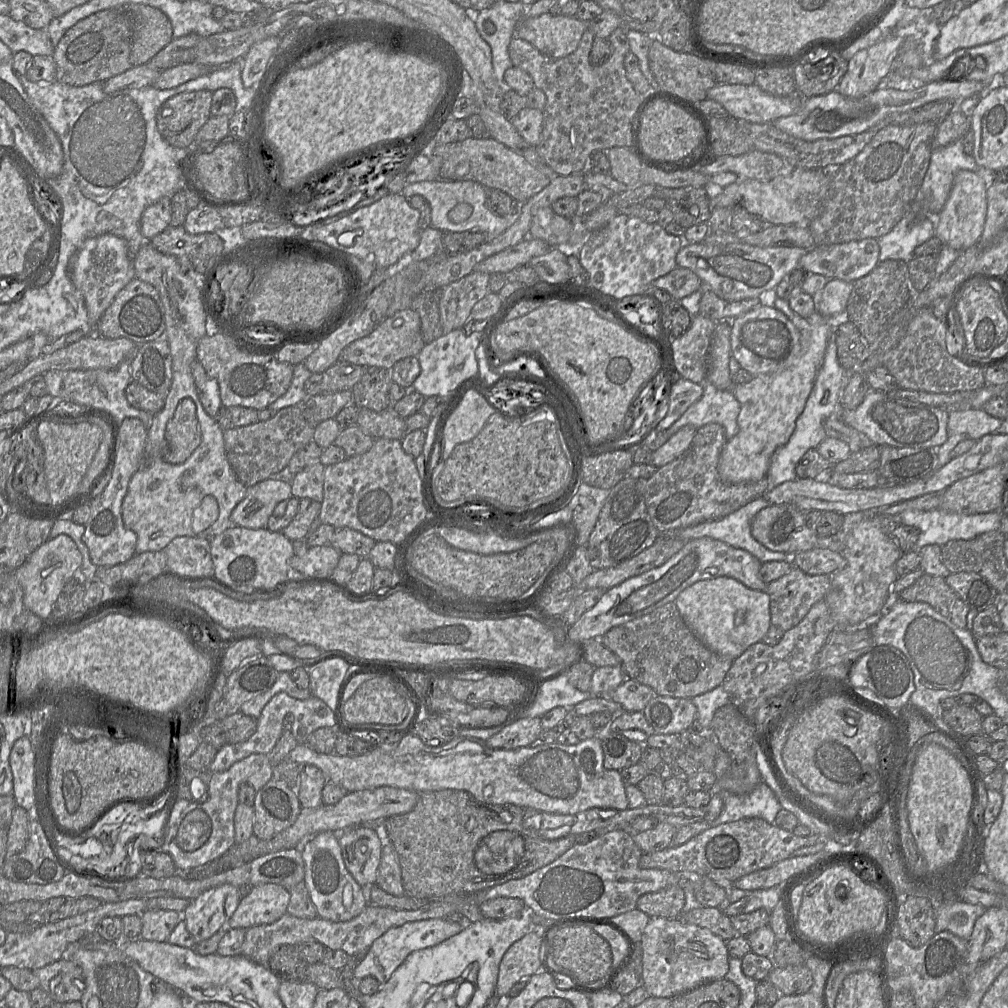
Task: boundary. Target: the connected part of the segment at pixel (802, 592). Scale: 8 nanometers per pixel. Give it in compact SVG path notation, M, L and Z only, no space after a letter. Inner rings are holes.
M792 565L787 574L766 586L772 625L783 631L795 627L830 587L831 575L810 575Z

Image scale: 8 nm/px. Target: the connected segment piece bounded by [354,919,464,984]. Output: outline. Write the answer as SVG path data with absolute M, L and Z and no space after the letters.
M448 919L415 921L391 928L373 942L357 965L354 976L358 979L374 977L379 983L385 984L411 953L438 945L460 933L463 928L460 923Z

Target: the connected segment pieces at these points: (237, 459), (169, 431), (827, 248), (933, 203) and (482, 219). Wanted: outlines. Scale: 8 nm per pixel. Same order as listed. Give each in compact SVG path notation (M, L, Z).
M297 406L282 408L265 421L232 427L224 431L228 461L238 479L251 487L284 469L294 453L313 440L314 427L304 419Z
M190 398L178 404L166 426L167 453L164 460L171 464L184 463L201 443L201 430L196 405Z
M875 238L840 244L819 245L800 258L798 267L829 279L852 283L869 274L879 261L880 247Z
M961 139L936 148L920 187L920 195L931 213L941 212L950 195L954 177L961 170L975 172L984 179L987 186L995 182L995 171L979 166L973 155L966 154Z
M432 180L420 181L406 185L402 194L405 198L414 195L424 197L431 208L431 225L442 232L480 231L489 238L495 238L512 226L520 217L523 203L516 203L513 214L500 217L495 215L486 205L486 190L481 184L471 180Z

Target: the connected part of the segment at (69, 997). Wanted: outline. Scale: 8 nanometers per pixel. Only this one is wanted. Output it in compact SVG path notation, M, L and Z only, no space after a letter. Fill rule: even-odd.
M61 958L32 971L39 979L39 986L50 995L55 1005L80 1001L85 992L83 971L69 958Z

